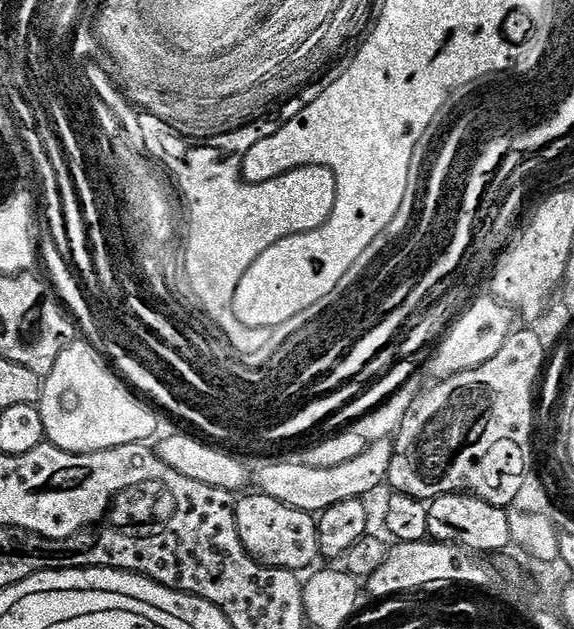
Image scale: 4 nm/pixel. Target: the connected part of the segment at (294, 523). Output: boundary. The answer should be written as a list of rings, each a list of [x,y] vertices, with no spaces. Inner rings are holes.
[[[262,491],[253,493],[253,496],[241,495],[235,501],[236,525],[242,546],[246,546],[248,553],[260,564],[271,568],[285,568],[293,574],[300,574],[303,568],[311,569],[311,564],[320,556],[317,517],[310,512],[294,510],[286,506],[286,502],[278,502],[278,498],[270,498]]]

